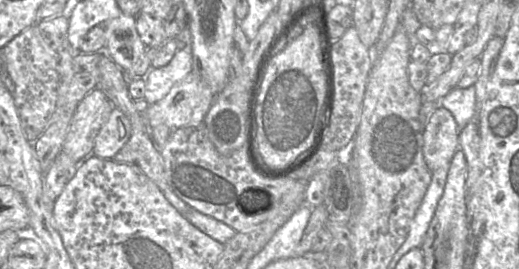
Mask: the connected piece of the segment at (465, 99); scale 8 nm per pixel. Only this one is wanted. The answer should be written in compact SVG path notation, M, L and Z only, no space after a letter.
M456 86L440 99L440 104L442 108L451 112L459 129L476 120L477 102L474 86L467 88Z

